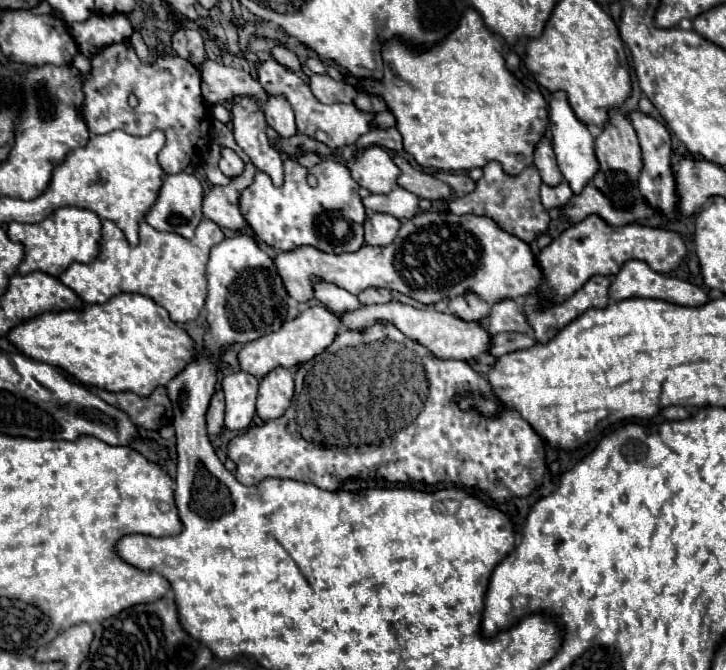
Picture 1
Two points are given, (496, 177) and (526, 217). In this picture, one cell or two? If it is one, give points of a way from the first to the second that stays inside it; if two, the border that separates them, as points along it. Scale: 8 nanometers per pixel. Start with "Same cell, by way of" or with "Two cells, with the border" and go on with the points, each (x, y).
Same cell, by way of (519, 188)

